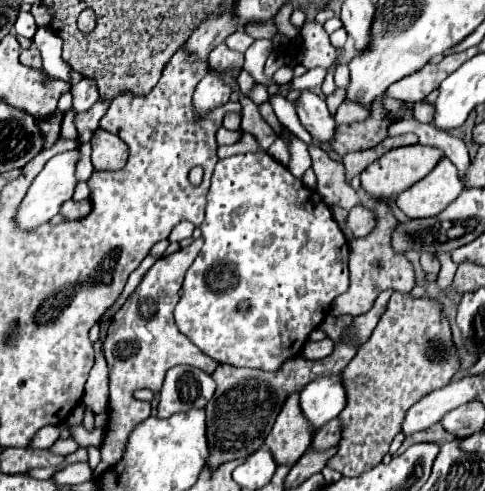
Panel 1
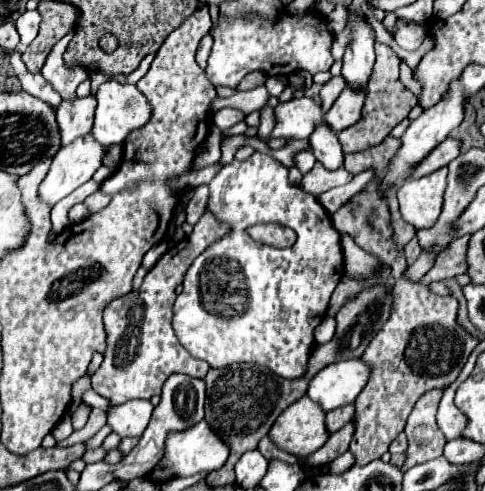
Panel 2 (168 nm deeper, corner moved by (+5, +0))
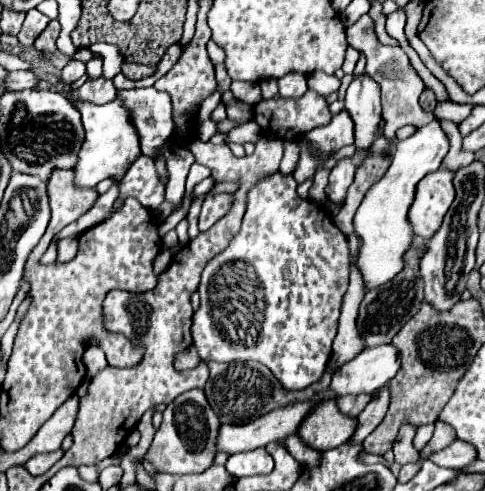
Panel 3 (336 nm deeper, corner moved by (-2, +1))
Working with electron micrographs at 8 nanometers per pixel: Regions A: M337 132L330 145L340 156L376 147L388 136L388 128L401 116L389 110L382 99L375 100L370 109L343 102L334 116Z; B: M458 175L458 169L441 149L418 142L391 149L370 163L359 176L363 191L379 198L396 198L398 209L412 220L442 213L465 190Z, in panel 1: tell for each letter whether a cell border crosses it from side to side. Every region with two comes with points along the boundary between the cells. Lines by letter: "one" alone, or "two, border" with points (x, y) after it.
A: two, border (369, 109), (367, 116), (361, 120), (350, 121), (347, 124), (343, 123), (337, 126)
B: two, border (444, 157), (424, 177), (408, 186), (396, 198)

